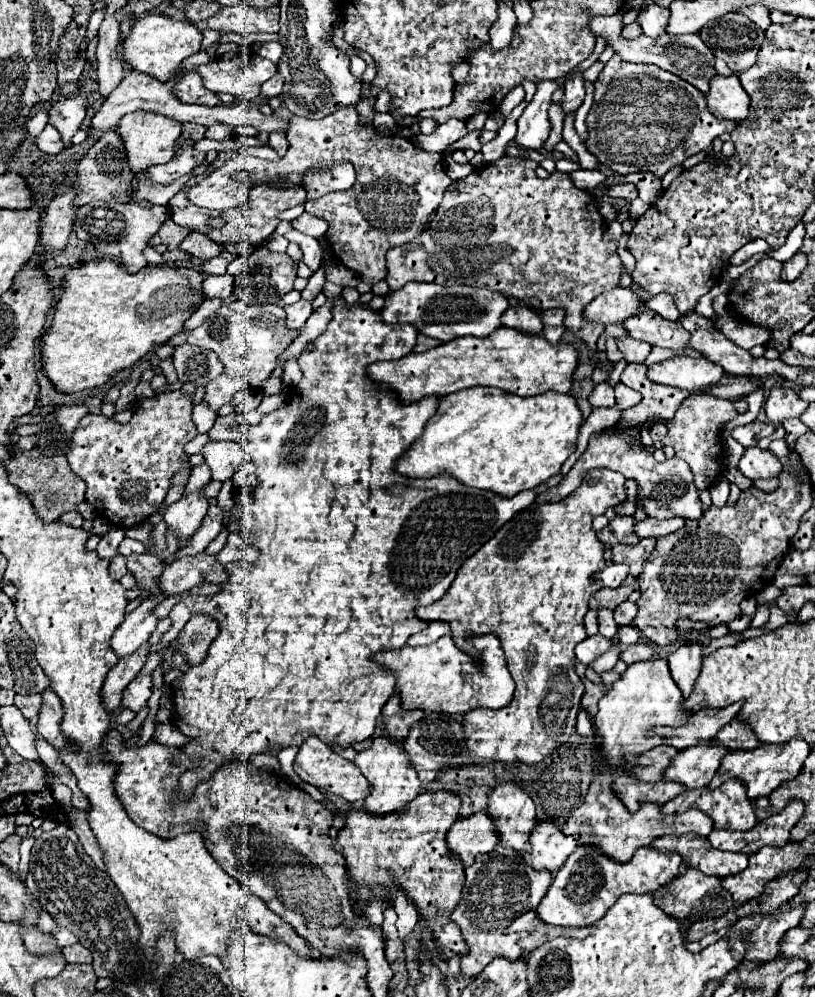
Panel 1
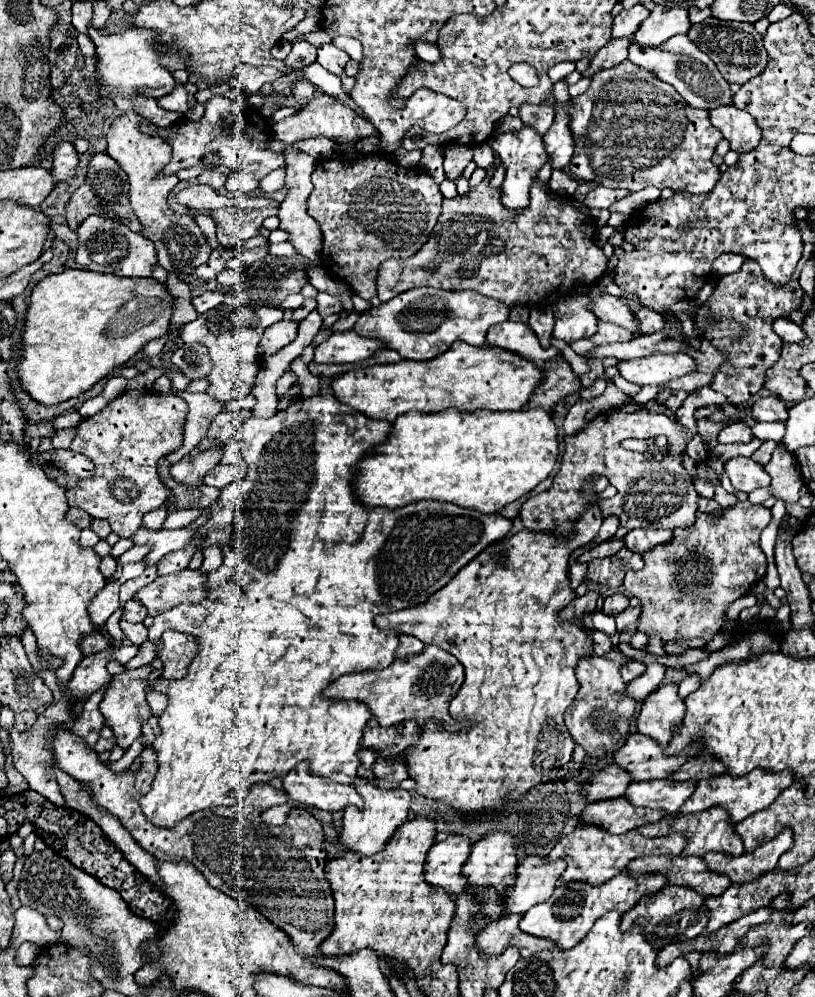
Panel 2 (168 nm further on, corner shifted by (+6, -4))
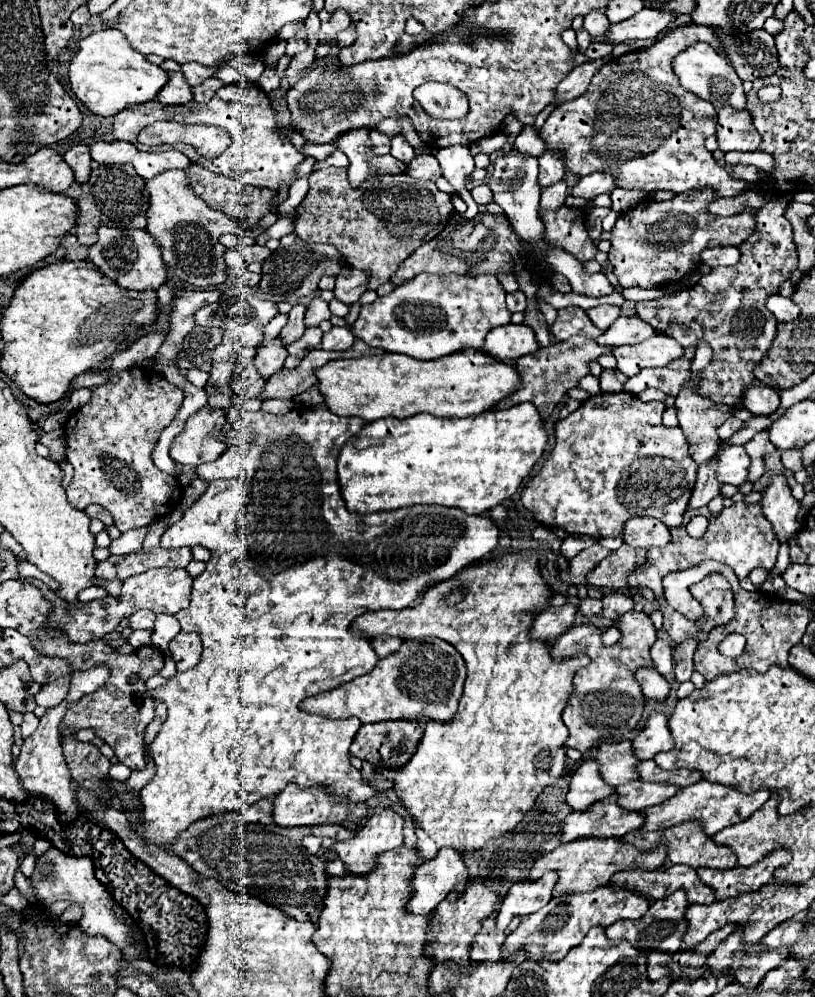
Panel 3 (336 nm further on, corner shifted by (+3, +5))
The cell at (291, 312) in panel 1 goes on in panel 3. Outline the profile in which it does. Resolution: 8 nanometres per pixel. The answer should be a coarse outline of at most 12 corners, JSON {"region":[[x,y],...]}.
{"region":[[281,337],[257,347],[253,363],[269,379],[287,357]]}

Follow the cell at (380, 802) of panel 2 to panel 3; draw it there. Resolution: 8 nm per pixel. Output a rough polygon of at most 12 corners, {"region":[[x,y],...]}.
{"region":[[377,807],[353,839],[333,843],[349,873],[403,843],[405,819]]}

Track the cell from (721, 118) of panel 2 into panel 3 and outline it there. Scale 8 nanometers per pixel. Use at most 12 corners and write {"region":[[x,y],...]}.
{"region":[[719,109],[719,149],[757,151],[761,135],[747,109]]}

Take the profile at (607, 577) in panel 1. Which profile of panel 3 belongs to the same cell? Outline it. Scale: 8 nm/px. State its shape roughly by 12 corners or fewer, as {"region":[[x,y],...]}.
{"region":[[565,603],[535,617],[533,639],[557,639],[579,607]]}

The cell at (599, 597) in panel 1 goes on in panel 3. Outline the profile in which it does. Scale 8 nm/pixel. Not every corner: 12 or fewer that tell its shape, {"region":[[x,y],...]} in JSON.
{"region":[[611,591],[603,597],[603,615],[615,621],[635,607],[633,597]]}

